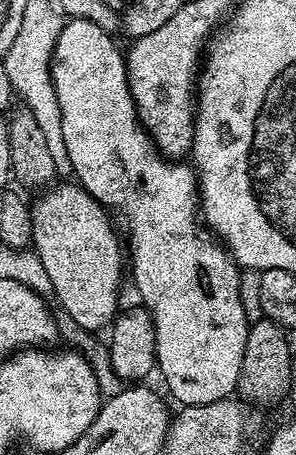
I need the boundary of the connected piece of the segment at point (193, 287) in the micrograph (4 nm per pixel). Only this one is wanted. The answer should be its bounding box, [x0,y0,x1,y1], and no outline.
[51,18,249,406]

